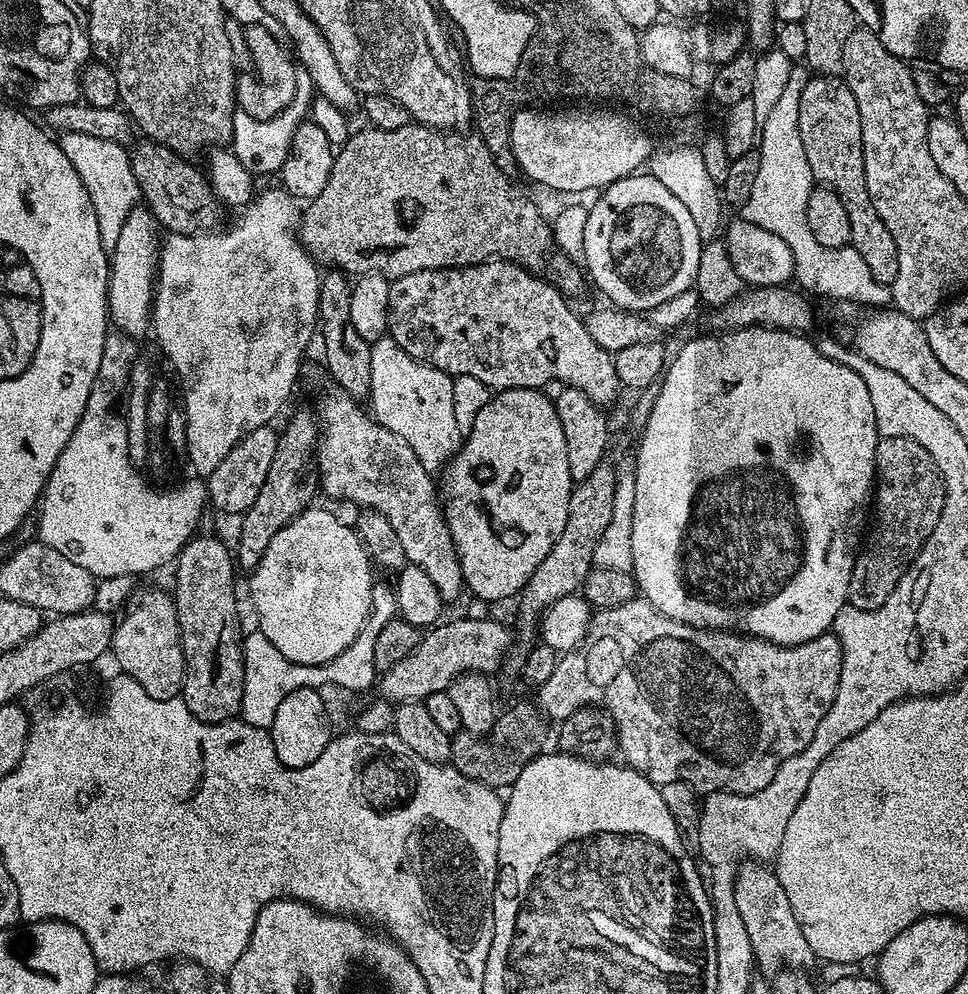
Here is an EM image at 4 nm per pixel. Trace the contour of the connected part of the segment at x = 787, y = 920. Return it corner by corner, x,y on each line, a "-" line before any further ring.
762,862
749,863
748,876
744,870
737,871
732,882
734,890
734,906
742,913
742,926
746,926
746,934
750,938
752,959
755,967
764,972
779,974
785,970
804,970
814,957
810,950
810,942
802,934
802,926
798,926
798,918
794,918
794,910
790,910
790,898
786,898
786,890
782,890
782,882
778,882
775,871

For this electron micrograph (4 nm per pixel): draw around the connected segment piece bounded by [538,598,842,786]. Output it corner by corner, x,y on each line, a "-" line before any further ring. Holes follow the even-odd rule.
637,598
622,602
622,606
593,611
584,641
557,659
554,674
550,674
547,682
539,688
538,707
553,722
570,718
570,714
581,706
599,706
607,710
616,724
618,748
622,756
624,752
627,767
637,768
640,771
637,773
652,786
672,786
672,776
680,772
680,764
672,764
672,760
680,760
680,756
676,756
676,752
668,756
668,744
672,744
672,748
680,748
680,744
676,744
676,740
668,740
668,736
680,736
680,732
684,732
684,736
692,736
692,732
696,732
696,724
684,724
684,716
680,716
680,712
672,712
672,708
684,708
684,704
688,704
688,708
692,708
692,704
696,704
696,708
708,708
708,712
712,712
708,720
712,720
712,728
716,728
716,732
712,732
712,740
716,740
716,744
712,744
712,748
716,748
716,764
720,764
720,756
724,756
728,764
736,764
736,760
740,760
740,772
744,772
744,760
748,760
752,784
756,784
756,780
764,784
768,776
774,778
782,763
799,754
811,742
826,710
830,710
834,702
838,678
842,678
842,646
834,634
810,638
810,642
801,644
775,644
735,630
695,628
674,618
666,618
666,614
654,610
648,600
-
616,640
626,646
612,646
-
594,650
602,650
606,658
610,658
606,660
606,676
600,678
604,688
596,688
596,678
590,678
590,672
594,670
588,660
590,654
594,656
-
630,658
640,662
640,670
630,670
630,666
626,670
-
664,708
668,708
672,716
664,716
-
640,740
644,740
644,756
640,756
-
648,740
652,740
652,748
660,748
660,760
648,760

